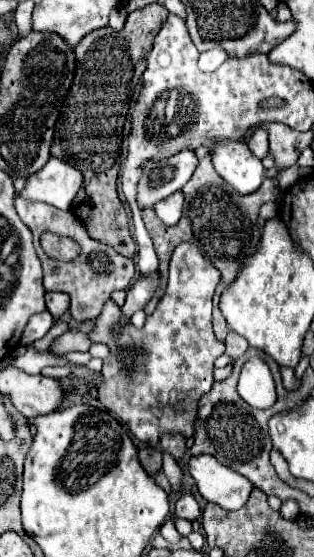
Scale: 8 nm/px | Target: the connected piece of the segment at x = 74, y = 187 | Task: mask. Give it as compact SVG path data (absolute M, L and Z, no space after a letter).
M51 157L47 165L27 179L21 195L31 201L43 201L57 209L69 211L71 203L81 189L83 173L65 159Z

